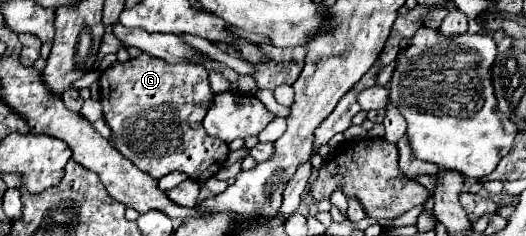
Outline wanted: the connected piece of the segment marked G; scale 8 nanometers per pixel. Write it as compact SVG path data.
M144 52L128 62L114 62L100 76L100 104L104 108L104 120L112 130L110 144L152 178L162 178L170 172L184 172L192 180L204 182L224 168L230 152L228 144L218 142L218 138L210 138L202 128L202 118L206 116L206 110L210 110L212 100L214 92L210 90L208 70L204 66L168 64L162 58L154 58Z

